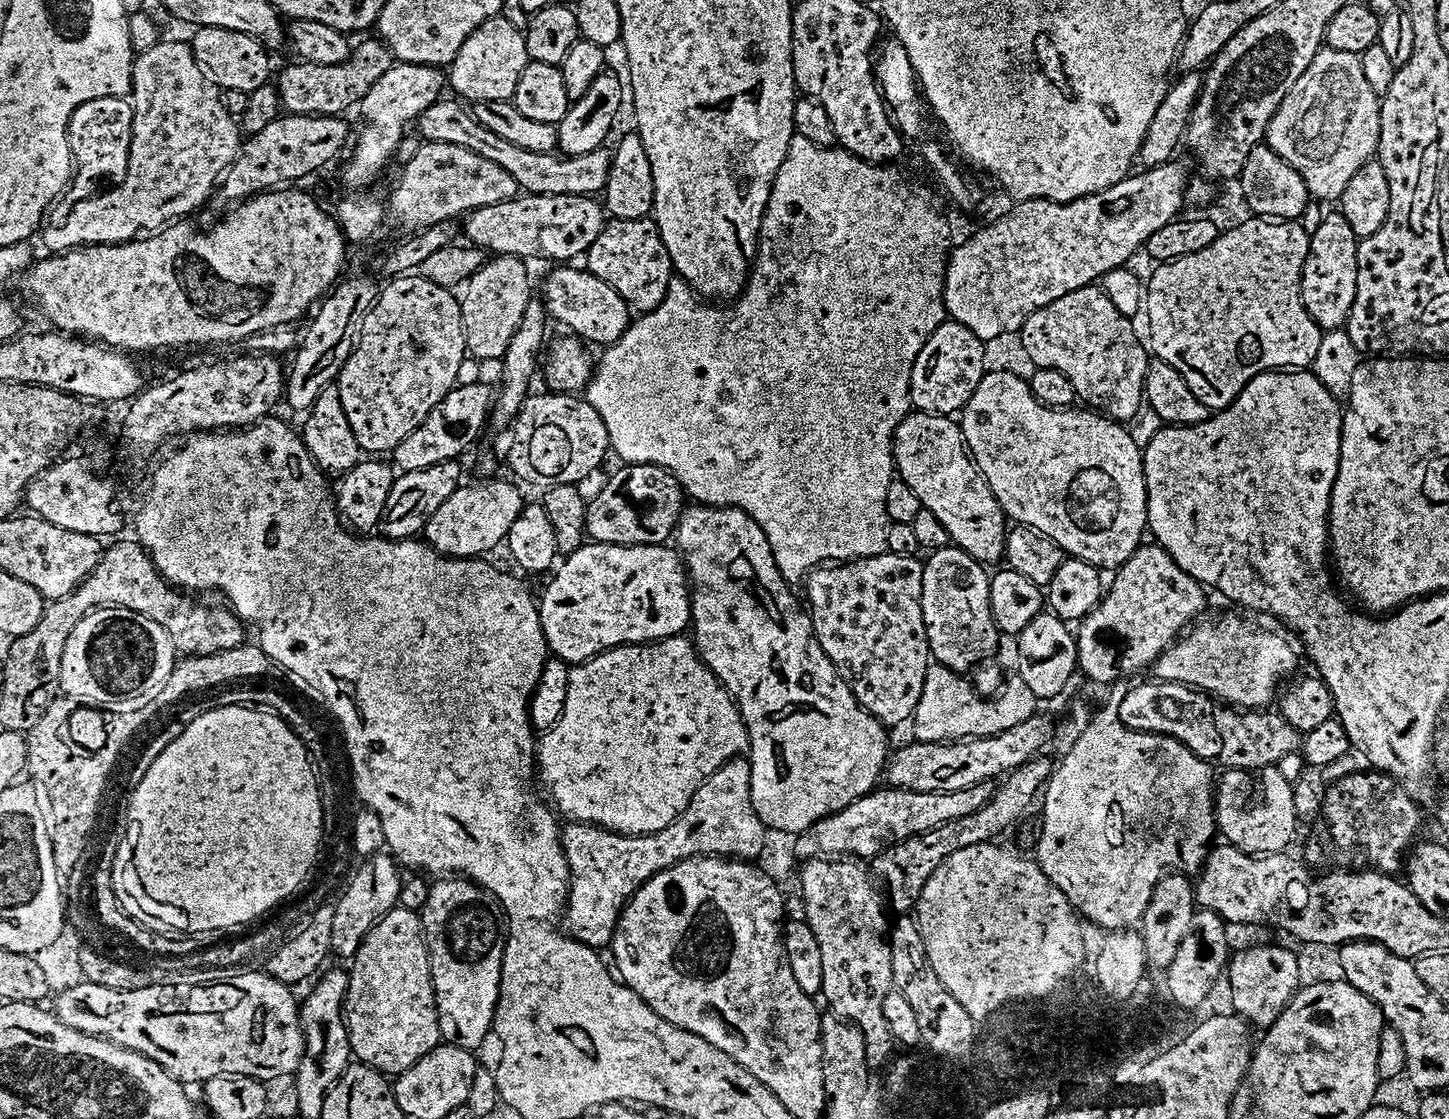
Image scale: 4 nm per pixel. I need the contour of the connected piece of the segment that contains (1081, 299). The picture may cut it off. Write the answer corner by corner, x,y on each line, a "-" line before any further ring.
1089,286
1062,294
1062,298
1034,310
1019,334
1037,368
1053,368
1066,374
1077,397
1088,403
1085,405
1103,410
1117,422
1129,422
1140,404
1142,408
1144,373
1150,361
1145,345
1143,348
1132,333
1132,324
1110,302
1103,287

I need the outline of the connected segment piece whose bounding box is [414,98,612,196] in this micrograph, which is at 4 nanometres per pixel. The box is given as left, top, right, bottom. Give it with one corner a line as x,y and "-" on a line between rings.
448,99
436,100
430,106
426,106
426,110
422,110
422,114
416,117
414,127
420,131
421,141
450,142
454,146
474,150
474,154
482,154
482,158
502,166
502,170
506,170
506,174
514,178
517,189
534,196
596,194
608,181
612,152
607,147
595,148
590,150
590,154
581,156
522,150
522,146
514,146
514,142
506,142
506,138
498,138
494,130
486,130
486,126
478,123
463,103

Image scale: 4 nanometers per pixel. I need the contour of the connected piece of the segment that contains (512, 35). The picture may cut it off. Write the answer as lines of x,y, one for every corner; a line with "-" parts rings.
497,14
482,22
468,35
452,59
446,80
451,91
453,88
457,97
465,96
460,98
468,102
511,101
516,94
518,78
529,62
523,31
506,22
503,14

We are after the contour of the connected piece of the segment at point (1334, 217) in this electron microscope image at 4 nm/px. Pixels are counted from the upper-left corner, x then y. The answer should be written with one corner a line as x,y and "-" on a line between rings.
1339,210
1329,211
1322,222
1311,229
1306,262
1300,275
1300,297
1304,300
1306,310
1322,330
1344,328
1348,315
1352,312
1358,286
1357,243
1354,230
1350,230
1350,222
1346,222

